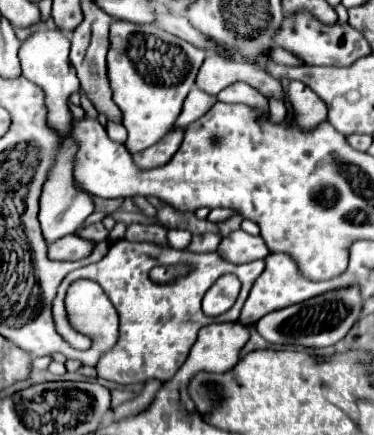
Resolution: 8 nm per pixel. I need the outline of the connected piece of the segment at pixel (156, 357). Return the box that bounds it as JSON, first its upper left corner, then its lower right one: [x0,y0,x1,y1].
[52,240,266,384]

